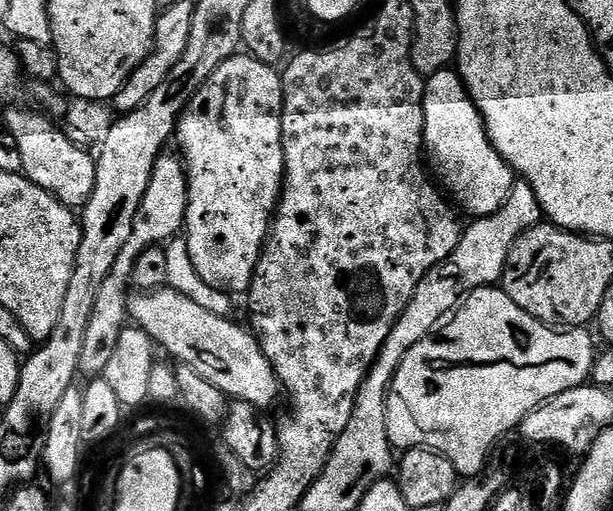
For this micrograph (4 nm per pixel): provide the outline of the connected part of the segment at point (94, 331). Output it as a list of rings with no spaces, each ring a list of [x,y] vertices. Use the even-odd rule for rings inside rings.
[[[171,152],[161,154],[160,159],[154,164],[146,196],[142,196],[142,204],[134,216],[130,240],[126,240],[122,252],[118,252],[118,260],[114,260],[110,276],[106,276],[106,280],[102,280],[102,288],[98,288],[98,300],[94,300],[94,312],[90,316],[90,325],[86,327],[86,341],[82,343],[79,369],[81,375],[103,375],[106,364],[110,364],[110,356],[118,345],[118,336],[122,336],[129,321],[130,279],[138,260],[152,246],[164,246],[185,229],[184,213],[188,211],[188,173],[184,171],[183,161],[175,153],[172,154]]]

